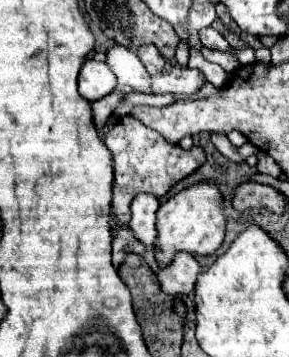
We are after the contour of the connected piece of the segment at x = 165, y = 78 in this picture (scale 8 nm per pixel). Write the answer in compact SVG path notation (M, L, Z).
M140 46L136 54L152 78L150 94L192 94L204 84L204 74L200 70L172 66L166 58L162 58L156 46Z

